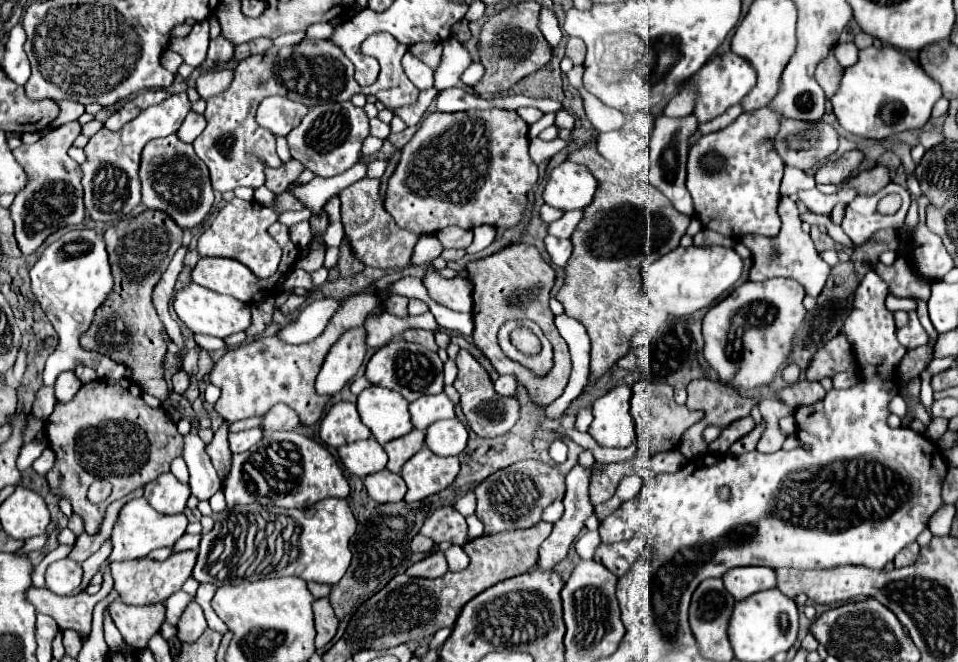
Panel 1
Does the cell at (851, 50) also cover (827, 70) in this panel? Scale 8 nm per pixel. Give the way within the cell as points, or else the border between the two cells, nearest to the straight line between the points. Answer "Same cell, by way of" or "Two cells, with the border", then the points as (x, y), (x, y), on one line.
Two cells, with the border (834, 46), (835, 56), (837, 57), (839, 64), (841, 64), (841, 66), (843, 66), (843, 68), (845, 69)

